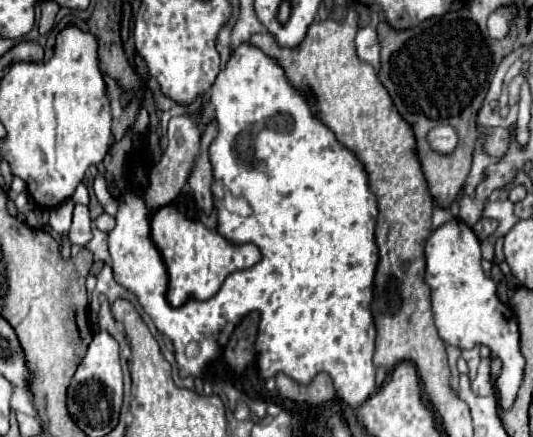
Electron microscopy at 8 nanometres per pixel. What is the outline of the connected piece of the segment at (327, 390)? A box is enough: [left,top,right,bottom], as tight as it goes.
[276,373,334,405]

